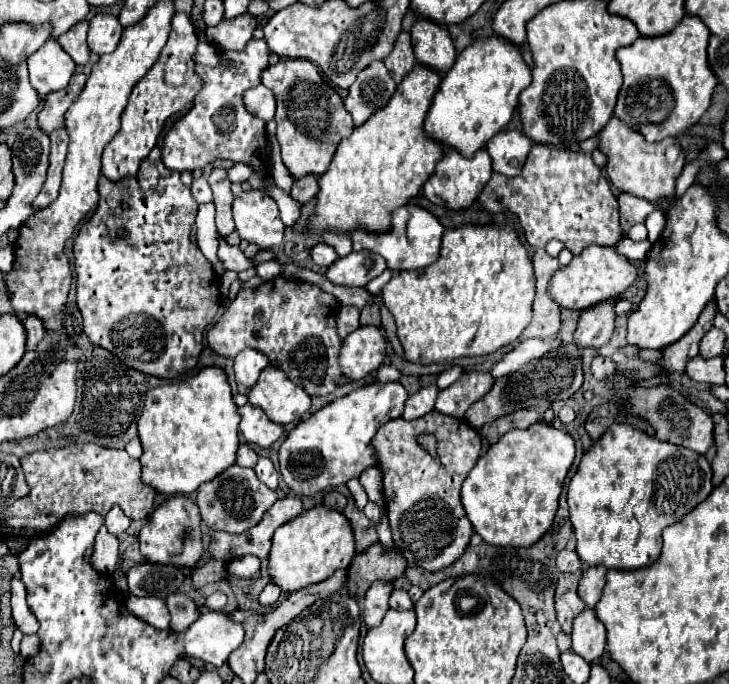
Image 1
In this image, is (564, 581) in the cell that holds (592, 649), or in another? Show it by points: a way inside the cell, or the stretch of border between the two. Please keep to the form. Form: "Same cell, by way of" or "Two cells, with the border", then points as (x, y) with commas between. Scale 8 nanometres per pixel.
Two cells, with the border (570, 635), (572, 633), (573, 619), (575, 619), (575, 617), (577, 617), (579, 613), (582, 613), (586, 608)

